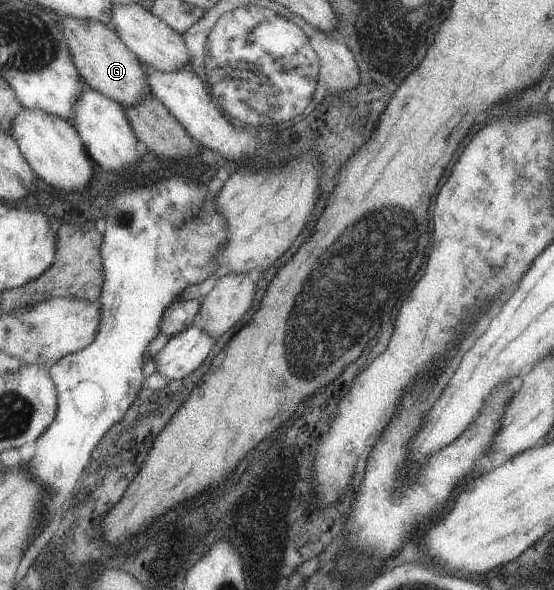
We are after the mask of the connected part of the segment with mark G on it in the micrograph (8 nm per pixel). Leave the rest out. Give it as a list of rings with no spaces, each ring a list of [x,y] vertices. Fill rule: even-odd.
[[[59,16],[61,17],[60,30],[82,81],[101,95],[121,104],[123,108],[137,104],[149,91],[145,66],[126,47],[113,28],[93,20]]]

